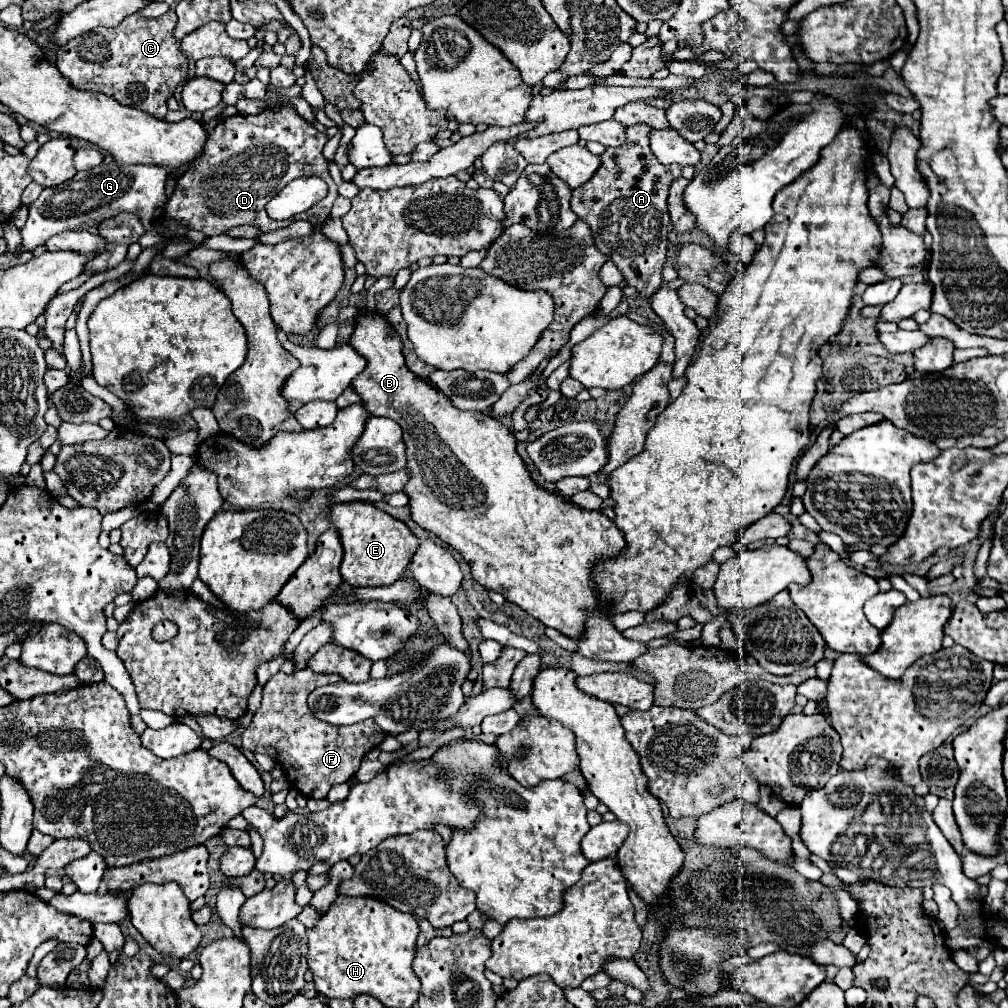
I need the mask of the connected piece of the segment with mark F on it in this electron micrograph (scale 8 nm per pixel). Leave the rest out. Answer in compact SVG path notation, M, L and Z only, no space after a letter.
M303 668L293 674L277 672L263 686L263 702L253 714L251 724L243 730L243 750L253 754L267 754L281 764L287 780L307 798L325 798L333 784L347 782L359 770L361 758L385 738L381 728L373 720L365 720L353 726L333 726L317 720L307 706L307 696L323 686L339 682L337 674L315 674Z

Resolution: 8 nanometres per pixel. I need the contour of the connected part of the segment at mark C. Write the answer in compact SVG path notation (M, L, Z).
M169 10L165 16L159 16L153 20L131 14L115 28L97 28L97 32L77 36L65 48L59 48L57 50L57 68L71 82L71 86L77 90L107 94L121 104L133 104L133 108L139 108L139 110L149 112L149 114L163 120L167 110L169 110L167 98L173 96L179 82L189 72L187 56L179 50L179 44L173 36L175 22L177 22L177 16L173 10Z

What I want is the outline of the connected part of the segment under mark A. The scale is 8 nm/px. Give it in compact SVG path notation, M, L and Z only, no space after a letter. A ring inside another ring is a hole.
M633 124L625 130L625 144L605 148L599 156L601 166L593 180L585 182L571 196L571 210L589 224L595 246L607 254L641 298L651 298L663 286L661 268L667 258L669 214L667 192L673 180L681 176L679 168L663 166L649 148L649 124Z

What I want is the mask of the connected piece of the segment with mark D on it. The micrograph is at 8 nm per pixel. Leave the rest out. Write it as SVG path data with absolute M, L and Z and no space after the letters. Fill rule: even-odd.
M291 104L267 108L249 118L235 114L213 128L201 160L193 164L193 170L185 172L177 180L177 188L169 196L163 212L167 218L187 224L193 230L201 230L205 236L223 234L225 230L243 224L271 232L285 224L271 220L265 212L265 204L283 186L287 186L287 182L299 176L317 176L327 182L329 192L311 210L299 214L297 218L309 220L313 226L321 226L331 214L331 206L339 196L337 184L333 182L329 164L323 156L325 142L327 136L303 120Z

